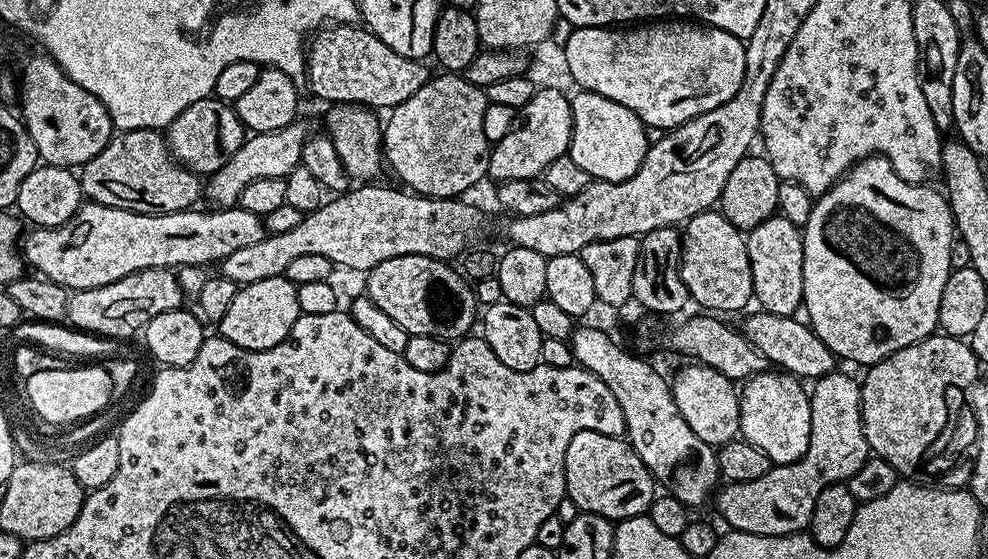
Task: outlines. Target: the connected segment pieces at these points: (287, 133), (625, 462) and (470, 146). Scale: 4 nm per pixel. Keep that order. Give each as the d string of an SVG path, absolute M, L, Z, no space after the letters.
M300 122L288 124L282 130L273 132L258 132L249 135L244 145L222 166L217 172L211 173L206 180L206 196L213 200L217 209L231 208L239 205L242 190L250 182L258 178L285 178L291 174L295 167L301 165L300 155L302 146L310 135Z
M586 429L570 438L570 446L566 446L564 487L567 499L573 500L580 512L593 512L613 522L645 515L652 504L652 495L658 491L658 485L648 473L648 467L642 462L642 458L638 458L627 439Z
M439 74L433 75L422 86L422 90L418 90L418 94L410 94L410 98L406 98L406 102L402 102L397 108L391 109L387 113L386 119L382 124L382 160L385 165L392 167L392 172L401 180L399 183L405 189L411 190L421 196L431 196L433 198L460 198L468 192L480 179L485 179L488 176L488 153L490 151L490 139L484 133L484 119L488 116L490 105L483 87L472 85L470 82L464 80L463 75L460 74Z

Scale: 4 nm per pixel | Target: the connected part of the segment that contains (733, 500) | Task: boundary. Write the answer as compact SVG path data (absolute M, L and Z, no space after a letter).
M833 370L811 385L810 446L806 446L806 454L802 454L798 462L777 464L762 474L762 478L754 478L750 482L725 483L715 493L714 504L716 500L716 508L731 531L763 536L793 536L796 532L804 532L812 523L812 511L814 502L818 502L818 494L822 494L826 486L845 483L868 461L870 449L860 417L860 380L840 371Z

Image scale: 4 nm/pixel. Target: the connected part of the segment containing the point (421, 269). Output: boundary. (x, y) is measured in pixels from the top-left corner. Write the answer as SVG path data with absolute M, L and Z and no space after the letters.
M399 256L374 266L367 273L366 280L366 295L374 302L374 306L390 314L390 318L394 318L394 322L398 322L398 326L402 326L409 336L433 336L439 340L456 342L473 331L472 323L475 320L477 323L478 305L473 285L459 276L451 263L429 256Z

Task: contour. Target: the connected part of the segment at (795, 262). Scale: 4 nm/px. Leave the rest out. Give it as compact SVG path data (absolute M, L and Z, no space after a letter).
M779 214L747 231L747 256L750 258L753 297L763 311L793 316L804 299L804 240L799 225Z

